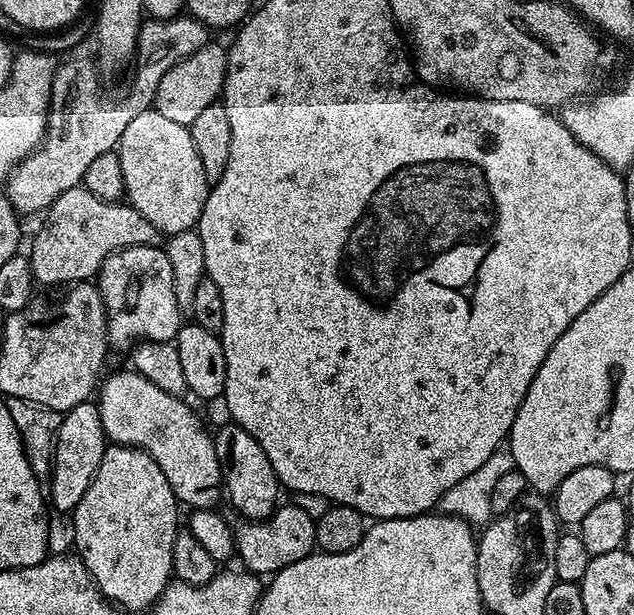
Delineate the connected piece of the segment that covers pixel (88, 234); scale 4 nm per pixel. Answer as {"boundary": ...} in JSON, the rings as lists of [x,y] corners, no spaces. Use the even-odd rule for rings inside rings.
{"boundary":[[[84,185],[63,192],[63,196],[59,196],[59,200],[52,202],[49,209],[44,211],[44,218],[45,223],[38,228],[37,235],[33,238],[33,251],[28,251],[27,254],[33,277],[40,285],[41,282],[45,286],[61,286],[64,282],[88,282],[96,279],[107,256],[111,256],[115,251],[126,250],[132,246],[161,246],[163,242],[161,231],[155,228],[155,224],[150,224],[134,206],[130,206],[128,201],[99,200],[99,196],[85,189]]]}

